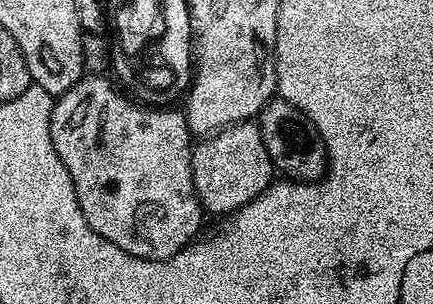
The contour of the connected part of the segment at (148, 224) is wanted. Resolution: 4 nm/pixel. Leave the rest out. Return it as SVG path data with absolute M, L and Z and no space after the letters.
M82 77L71 90L56 96L51 113L51 141L55 145L55 153L59 153L59 161L63 161L63 165L75 185L79 209L83 209L83 217L87 221L87 225L91 225L91 229L95 229L95 233L99 233L99 237L107 237L107 241L111 241L111 245L119 245L119 249L140 259L166 259L175 253L184 251L185 246L198 238L203 231L201 228L203 208L195 193L193 174L191 173L193 147L191 142L189 143L189 139L191 140L189 126L180 110L169 111L173 109L166 109L161 105L142 105L132 98L124 99L105 79L107 78Z

